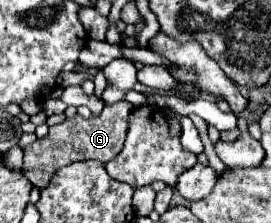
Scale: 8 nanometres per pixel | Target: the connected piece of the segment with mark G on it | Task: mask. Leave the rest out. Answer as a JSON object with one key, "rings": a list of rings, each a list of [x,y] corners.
{"rings":[[[125,100],[113,104],[113,106],[105,106],[103,112],[97,118],[81,118],[79,114],[67,118],[65,122],[51,126],[49,134],[45,138],[35,140],[33,144],[29,144],[27,148],[23,148],[23,174],[27,176],[27,180],[37,188],[47,188],[53,174],[73,162],[81,162],[81,160],[99,160],[103,164],[107,164],[111,158],[115,158],[125,142],[127,136],[127,122],[129,122],[129,114],[131,114],[133,106]]]}

